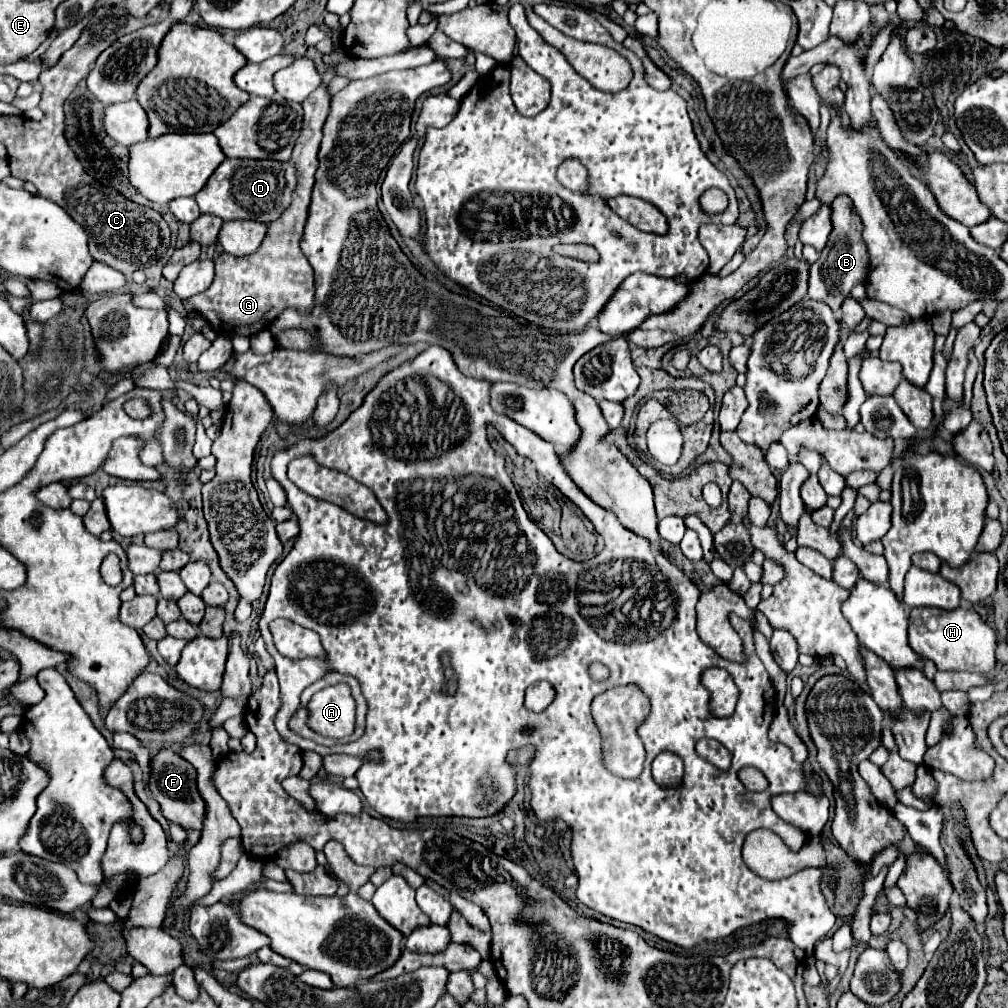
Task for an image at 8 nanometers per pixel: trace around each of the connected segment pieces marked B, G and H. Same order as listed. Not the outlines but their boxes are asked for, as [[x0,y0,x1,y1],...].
[[808,195,868,313],[184,87,330,339],[910,607,996,673]]

